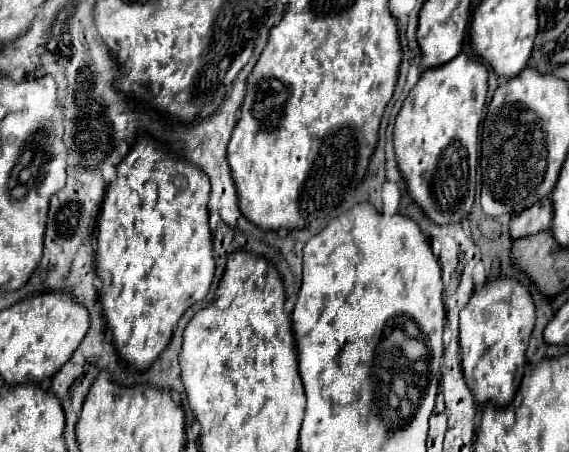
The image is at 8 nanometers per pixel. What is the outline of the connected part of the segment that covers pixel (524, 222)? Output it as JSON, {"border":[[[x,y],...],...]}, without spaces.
{"border":[[[545,196],[543,200],[535,202],[531,208],[523,210],[519,216],[511,218],[509,236],[513,240],[517,240],[523,236],[531,236],[535,232],[543,232],[543,230],[551,228],[551,220],[553,220],[551,196]]]}

